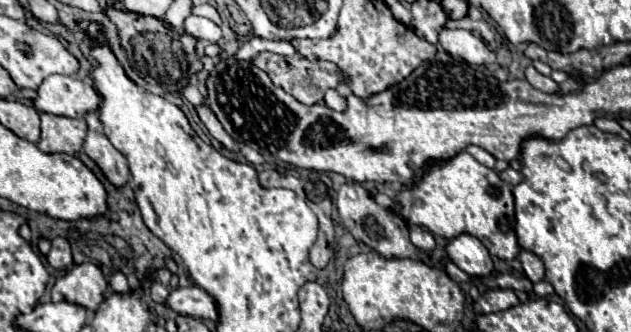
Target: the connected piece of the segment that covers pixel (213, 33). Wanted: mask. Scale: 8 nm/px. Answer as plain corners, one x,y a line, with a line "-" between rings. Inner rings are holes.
188,16
186,22
184,22
184,28
186,28
188,34
192,34
196,38
204,38
204,40
218,42
220,36
222,36
220,28
212,20
202,18
202,16

